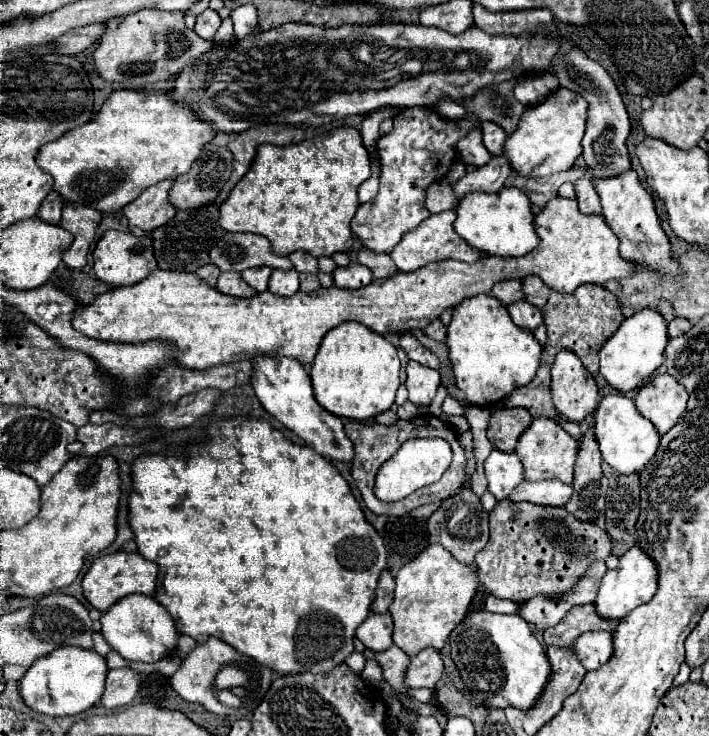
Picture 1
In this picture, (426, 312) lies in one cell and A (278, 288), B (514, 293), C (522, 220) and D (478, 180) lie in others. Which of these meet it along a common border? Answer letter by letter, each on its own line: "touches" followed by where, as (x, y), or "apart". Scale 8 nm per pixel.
A: touches (280, 296)
B: touches (501, 281)
C: touches (525, 253)
D: apart

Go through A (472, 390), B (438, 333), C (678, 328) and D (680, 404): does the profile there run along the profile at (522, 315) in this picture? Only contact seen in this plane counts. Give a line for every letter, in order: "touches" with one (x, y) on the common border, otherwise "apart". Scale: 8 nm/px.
A: touches (515, 323)
B: apart
C: apart
D: apart

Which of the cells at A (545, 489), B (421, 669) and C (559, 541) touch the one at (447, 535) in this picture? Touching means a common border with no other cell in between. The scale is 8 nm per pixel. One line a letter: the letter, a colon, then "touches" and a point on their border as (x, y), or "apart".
A: apart
B: apart
C: touches (486, 542)

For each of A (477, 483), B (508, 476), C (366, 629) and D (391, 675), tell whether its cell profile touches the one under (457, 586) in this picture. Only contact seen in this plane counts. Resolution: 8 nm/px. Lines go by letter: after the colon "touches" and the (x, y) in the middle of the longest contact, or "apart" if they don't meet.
A: apart
B: apart
C: touches (392, 627)
D: touches (402, 650)

